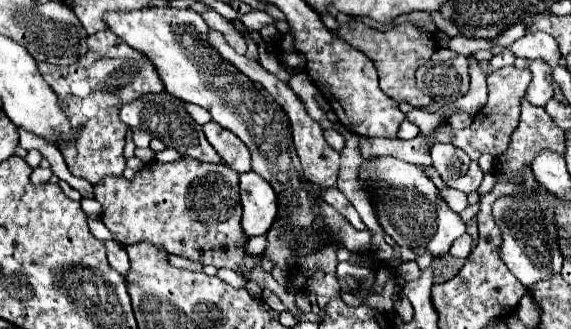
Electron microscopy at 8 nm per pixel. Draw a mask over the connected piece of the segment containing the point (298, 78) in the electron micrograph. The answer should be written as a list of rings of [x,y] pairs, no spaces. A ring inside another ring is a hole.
[[[305,71],[293,74],[290,78],[289,86],[300,100],[302,100],[304,106],[306,106],[306,110],[308,110],[308,114],[316,122],[320,122],[322,128],[332,128],[332,122],[326,118],[326,112],[316,102],[316,85]]]

